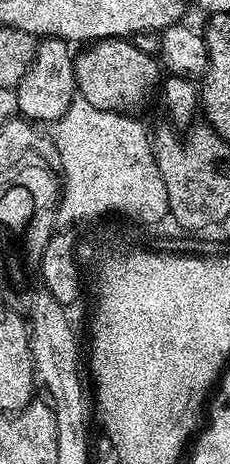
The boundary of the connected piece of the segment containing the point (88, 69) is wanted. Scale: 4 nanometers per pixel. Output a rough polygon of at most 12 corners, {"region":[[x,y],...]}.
{"region":[[107,38],[74,57],[78,95],[134,113],[161,66],[132,41]]}

